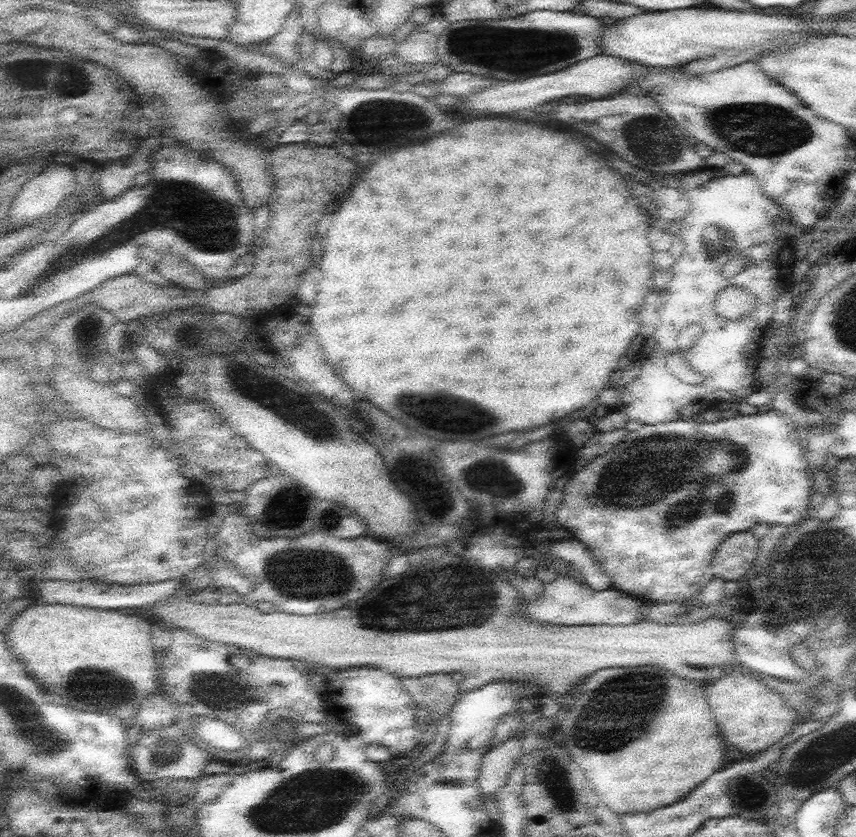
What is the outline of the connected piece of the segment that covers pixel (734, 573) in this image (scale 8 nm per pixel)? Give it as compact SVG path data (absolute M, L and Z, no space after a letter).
M751 530L730 535L715 552L711 562L713 578L739 581L758 558L758 541Z

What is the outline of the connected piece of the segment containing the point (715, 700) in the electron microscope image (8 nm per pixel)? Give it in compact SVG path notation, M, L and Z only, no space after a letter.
M738 672L710 682L712 686L708 688L708 704L716 716L718 728L728 742L736 744L746 754L762 753L768 746L790 735L800 722L799 710L788 704L776 690L772 690L774 687L770 680L760 680L754 675Z

